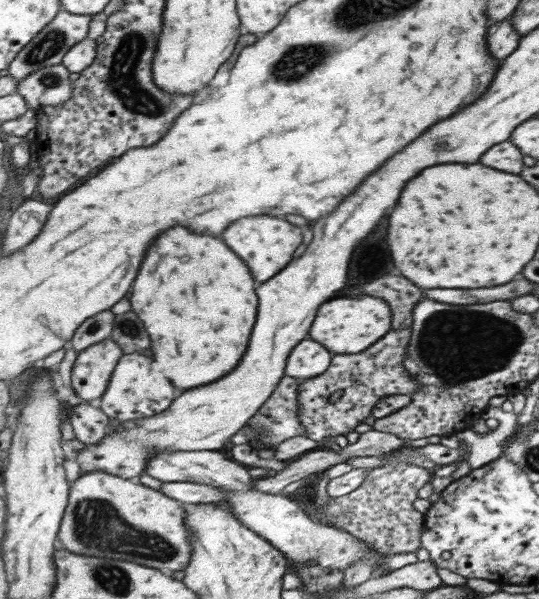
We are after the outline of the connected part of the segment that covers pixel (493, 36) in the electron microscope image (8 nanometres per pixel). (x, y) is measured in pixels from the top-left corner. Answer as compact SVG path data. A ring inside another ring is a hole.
M505 18L489 24L485 42L491 58L497 58L498 63L505 58L515 47L517 47L518 34L511 26L511 18Z

